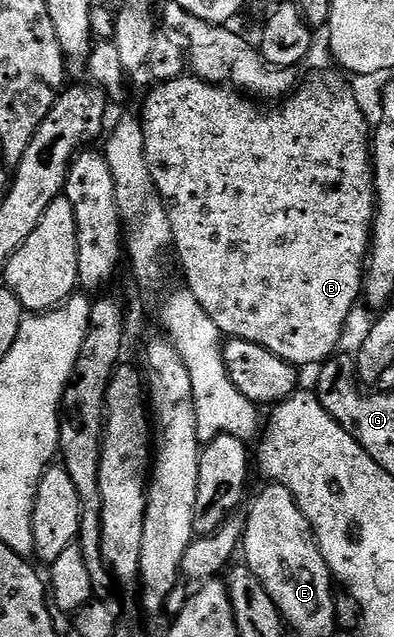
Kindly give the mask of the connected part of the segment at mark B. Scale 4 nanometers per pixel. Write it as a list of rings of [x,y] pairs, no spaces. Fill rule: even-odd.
[[[341,73],[338,74],[318,74],[311,82],[303,81],[281,103],[282,110],[262,110],[257,114],[250,103],[253,101],[243,96],[237,89],[204,82],[193,76],[157,83],[153,87],[155,90],[147,96],[142,110],[140,109],[148,168],[155,186],[158,187],[158,195],[162,197],[162,203],[168,212],[174,237],[172,250],[173,253],[178,253],[178,262],[182,265],[183,276],[186,277],[185,289],[190,290],[192,296],[196,296],[196,300],[200,300],[200,308],[208,312],[208,316],[216,324],[216,328],[222,330],[223,335],[260,344],[296,368],[314,365],[317,367],[327,358],[333,358],[339,349],[338,341],[346,330],[346,321],[349,320],[354,305],[362,298],[364,267],[368,262],[372,237],[376,205],[372,138],[368,133],[368,126],[366,130],[366,118],[362,115],[353,92],[346,87],[347,79]]]

